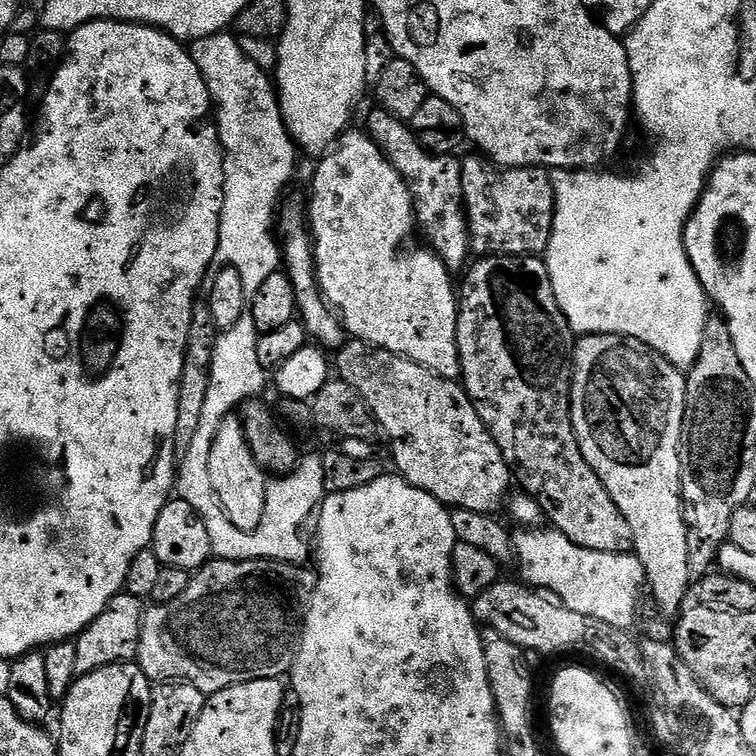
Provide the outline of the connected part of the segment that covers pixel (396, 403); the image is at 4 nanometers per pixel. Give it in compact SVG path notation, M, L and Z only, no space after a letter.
M359 342L345 343L344 347L339 349L334 356L334 368L338 371L339 379L345 380L351 388L364 399L366 406L372 411L372 417L376 419L379 431L388 435L388 444L392 447L392 460L396 463L395 471L418 490L426 490L434 498L438 498L438 502L442 502L449 509L465 508L466 510L474 510L475 512L486 512L496 514L505 507L506 501L509 499L510 491L508 487L513 487L514 477L508 468L508 464L502 458L502 450L498 450L498 446L494 442L494 438L486 430L486 426L482 422L482 418L478 414L478 410L473 406L471 398L464 393L463 387L455 380L444 380L440 376L436 376L430 370L426 370L422 366L418 366L414 362L410 362L406 358L396 356L392 352L386 352L383 348L369 347L367 344Z

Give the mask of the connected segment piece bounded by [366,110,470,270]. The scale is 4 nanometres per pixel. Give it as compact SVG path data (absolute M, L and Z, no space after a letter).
M376 110L369 118L366 131L406 182L412 195L412 210L416 213L418 232L428 239L425 240L427 247L431 248L450 270L460 267L463 269L469 263L470 249L468 218L464 215L462 198L461 161L455 160L457 157L452 154L433 156L421 146L416 133L405 121L383 110Z

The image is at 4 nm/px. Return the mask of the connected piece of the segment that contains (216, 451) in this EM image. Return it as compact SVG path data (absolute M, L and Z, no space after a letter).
M228 414L216 425L216 433L210 446L208 469L210 486L214 490L220 508L230 522L243 532L257 532L262 526L262 514L266 510L266 498L270 494L270 480L264 469L258 466L250 446L246 442L244 421L239 415Z

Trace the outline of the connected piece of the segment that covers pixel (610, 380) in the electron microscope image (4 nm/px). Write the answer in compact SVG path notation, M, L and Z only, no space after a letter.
M598 334L597 336L580 336L575 341L572 350L572 425L574 434L578 438L578 446L586 458L586 462L598 474L602 486L614 498L614 506L630 522L630 534L632 535L632 552L642 562L642 570L646 581L647 591L652 591L652 600L656 608L664 616L679 617L685 607L684 599L690 596L690 585L694 577L688 561L688 521L684 515L680 498L680 475L682 474L682 462L680 461L680 443L682 442L682 418L686 414L686 386L688 385L685 373L676 368L662 354L658 354L650 346L638 342L629 336L615 336L614 334Z

